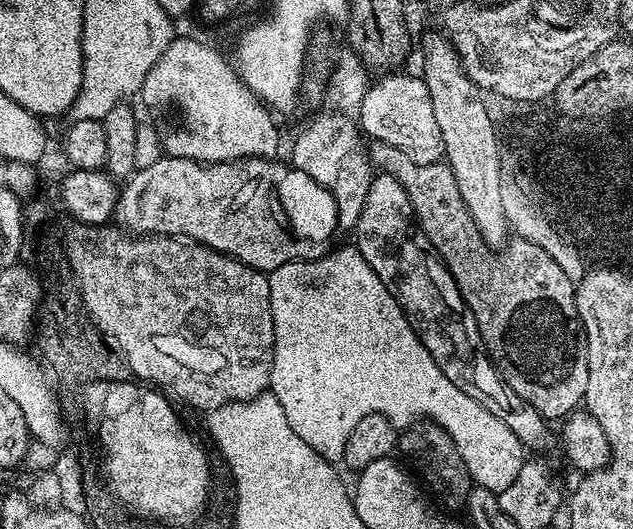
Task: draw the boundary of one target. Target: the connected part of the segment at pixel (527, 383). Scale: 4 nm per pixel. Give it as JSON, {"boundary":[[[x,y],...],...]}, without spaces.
{"boundary":[[[375,138],[369,139],[368,153],[375,171],[400,180],[404,192],[408,192],[418,228],[424,232],[424,236],[428,236],[430,246],[448,268],[460,296],[466,302],[467,310],[472,312],[476,320],[490,361],[498,369],[506,388],[532,404],[532,408],[536,408],[536,412],[547,420],[565,419],[567,414],[579,409],[588,388],[588,356],[586,333],[582,331],[582,321],[576,312],[576,283],[568,280],[563,269],[547,252],[528,240],[507,241],[500,252],[487,246],[460,196],[456,176],[445,161],[420,164],[399,148],[390,147]]]}

